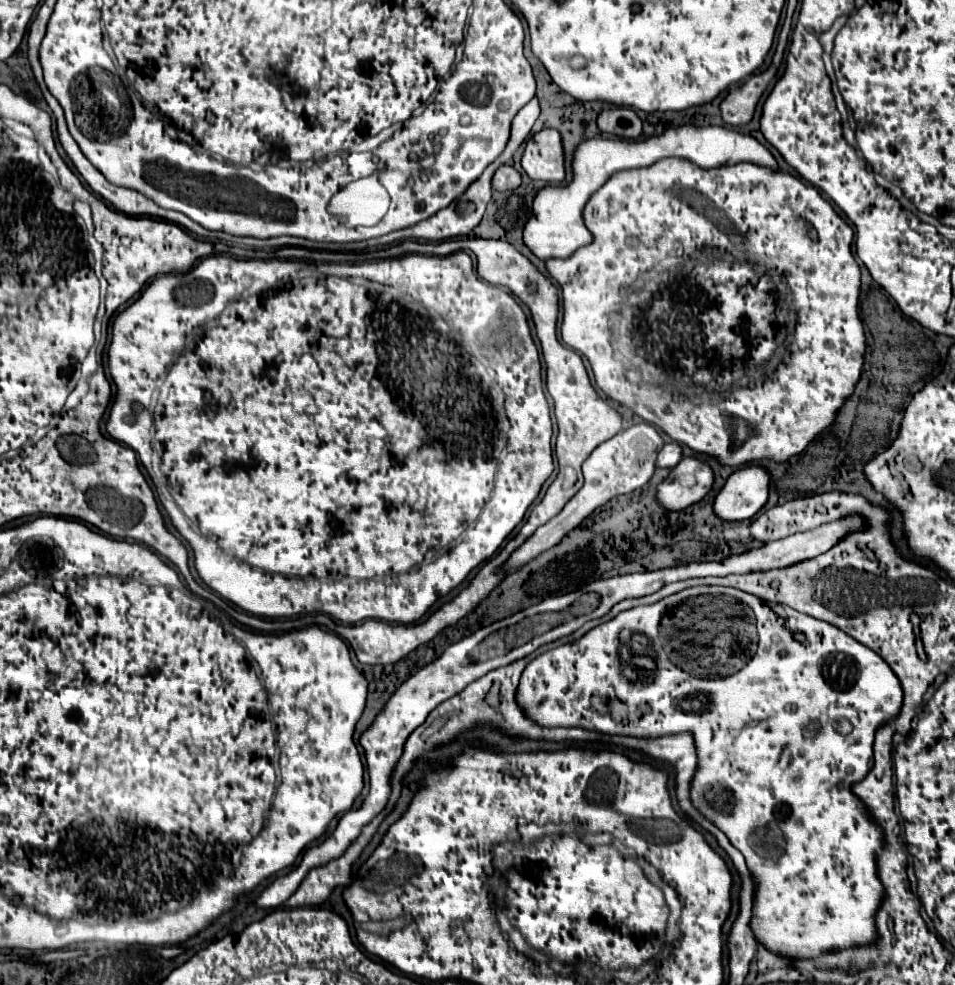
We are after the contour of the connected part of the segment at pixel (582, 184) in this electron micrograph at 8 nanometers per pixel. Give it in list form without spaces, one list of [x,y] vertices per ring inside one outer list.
[[[673,127],[667,129],[663,135],[649,137],[641,143],[629,143],[629,141],[615,141],[615,139],[589,139],[583,141],[573,159],[573,181],[563,187],[543,187],[533,201],[533,217],[527,221],[523,231],[525,245],[537,255],[539,259],[567,259],[571,257],[579,247],[585,247],[593,243],[593,233],[587,229],[583,219],[583,209],[589,201],[589,197],[601,189],[609,177],[623,169],[639,169],[639,167],[651,167],[659,159],[665,157],[679,157],[687,159],[699,167],[721,167],[721,165],[735,165],[735,163],[755,163],[759,167],[777,169],[775,157],[769,153],[767,147],[763,147],[755,137],[743,135],[737,131],[729,131],[725,127]]]

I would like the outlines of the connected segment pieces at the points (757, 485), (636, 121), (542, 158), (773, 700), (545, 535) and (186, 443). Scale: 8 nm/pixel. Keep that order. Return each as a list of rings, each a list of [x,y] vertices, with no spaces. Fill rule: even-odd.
[[[757,463],[737,467],[719,495],[715,497],[715,513],[725,521],[745,521],[757,515],[767,503],[771,473]]]
[[[605,107],[597,123],[601,131],[623,139],[639,139],[643,135],[643,121],[629,107]]]
[[[543,129],[535,133],[525,147],[521,165],[525,173],[535,181],[563,183],[565,181],[565,153],[563,139],[555,129]]]
[[[719,585],[689,587],[675,595],[665,597],[653,605],[643,605],[643,607],[633,607],[629,611],[621,611],[615,619],[597,625],[595,629],[585,633],[579,641],[573,641],[573,643],[567,643],[567,645],[561,645],[561,647],[541,653],[525,667],[521,681],[519,681],[519,689],[515,693],[515,699],[517,699],[517,705],[521,707],[521,711],[525,713],[525,717],[531,719],[533,723],[537,723],[539,727],[579,727],[579,729],[597,731],[597,733],[605,733],[605,735],[627,735],[627,737],[639,737],[639,739],[657,739],[663,735],[667,737],[667,735],[677,735],[677,733],[691,733],[695,737],[697,771],[691,781],[689,799],[691,799],[691,805],[705,819],[709,819],[717,829],[721,829],[727,835],[731,845],[735,849],[739,849],[747,861],[749,873],[755,883],[753,911],[751,911],[749,927],[755,933],[757,941],[761,945],[765,945],[765,949],[769,949],[771,953],[775,953],[783,959],[801,961],[801,959],[815,959],[815,957],[823,955],[825,951],[841,951],[841,949],[849,949],[849,947],[873,945],[879,939],[875,917],[877,917],[877,911],[885,899],[885,887],[877,875],[877,853],[885,847],[885,835],[883,835],[883,829],[879,829],[877,823],[873,821],[873,817],[869,815],[865,803],[851,791],[851,787],[855,783],[863,781],[867,777],[867,773],[873,769],[875,733],[887,721],[893,721],[895,717],[899,717],[899,711],[903,705],[903,687],[901,687],[899,677],[891,671],[891,667],[875,651],[861,645],[859,641],[855,641],[853,637],[843,633],[839,627],[833,627],[825,621],[817,621],[817,619],[797,613],[795,609],[789,609],[789,607],[783,607],[783,611],[787,617],[779,615],[771,605],[763,603],[759,597],[743,593],[733,587],[719,587]],[[695,597],[721,597],[721,599],[735,597],[753,609],[755,619],[757,619],[759,647],[757,647],[757,653],[753,655],[753,659],[749,659],[741,671],[737,671],[729,677],[719,677],[719,679],[697,679],[697,677],[691,677],[685,671],[677,669],[667,659],[665,651],[661,651],[659,621],[661,621],[663,613],[667,611],[667,605],[685,605],[683,601],[691,599],[691,603],[693,603],[691,611],[703,613],[703,609],[699,609],[699,601],[695,601]],[[593,699],[601,701],[599,707],[593,703]],[[841,719],[847,719],[851,723],[849,733],[837,731],[837,723]]]
[[[637,423],[637,425],[631,425],[629,429],[623,429],[619,431],[617,435],[611,437],[611,441],[605,441],[601,443],[593,453],[591,457],[583,463],[583,475],[585,475],[585,483],[583,487],[575,493],[575,497],[563,507],[563,511],[553,517],[551,521],[547,521],[545,525],[541,525],[521,547],[517,547],[511,557],[507,559],[505,565],[501,565],[503,571],[515,571],[519,567],[523,567],[525,563],[529,563],[531,559],[535,559],[539,553],[543,553],[545,549],[557,545],[563,535],[577,527],[587,515],[591,515],[599,505],[607,503],[611,497],[615,495],[623,495],[623,493],[629,493],[629,491],[635,491],[639,487],[643,487],[645,483],[649,483],[649,479],[653,477],[655,473],[655,459],[657,459],[657,453],[659,449],[665,445],[661,433],[649,425],[649,423]]]
[[[465,251],[447,257],[411,253],[397,259],[351,264],[209,255],[189,273],[155,279],[131,307],[117,315],[109,345],[109,371],[117,387],[117,397],[107,421],[107,433],[115,441],[135,449],[147,471],[151,471],[153,455],[151,397],[159,381],[167,375],[169,395],[173,399],[165,405],[161,421],[155,423],[155,449],[161,459],[159,469],[171,489],[175,489],[175,497],[163,497],[161,503],[173,525],[193,547],[195,567],[201,579],[225,599],[261,617],[289,617],[317,611],[351,625],[365,619],[415,623],[439,597],[455,589],[473,569],[497,553],[505,537],[521,523],[527,507],[535,501],[541,485],[553,471],[549,404],[541,381],[539,351],[533,343],[527,317],[511,293],[487,285],[473,271],[473,261]]]

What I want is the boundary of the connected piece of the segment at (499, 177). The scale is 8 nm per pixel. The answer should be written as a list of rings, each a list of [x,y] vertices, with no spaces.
[[[503,165],[495,171],[493,185],[495,185],[495,191],[513,191],[521,185],[521,173],[511,165]]]

